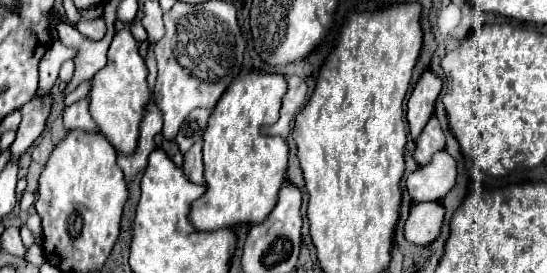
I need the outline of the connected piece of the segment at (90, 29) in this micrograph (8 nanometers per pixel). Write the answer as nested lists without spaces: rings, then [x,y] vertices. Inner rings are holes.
[[[90,19],[90,21],[80,21],[78,31],[90,39],[90,41],[100,41],[106,35],[106,23],[104,19]]]

